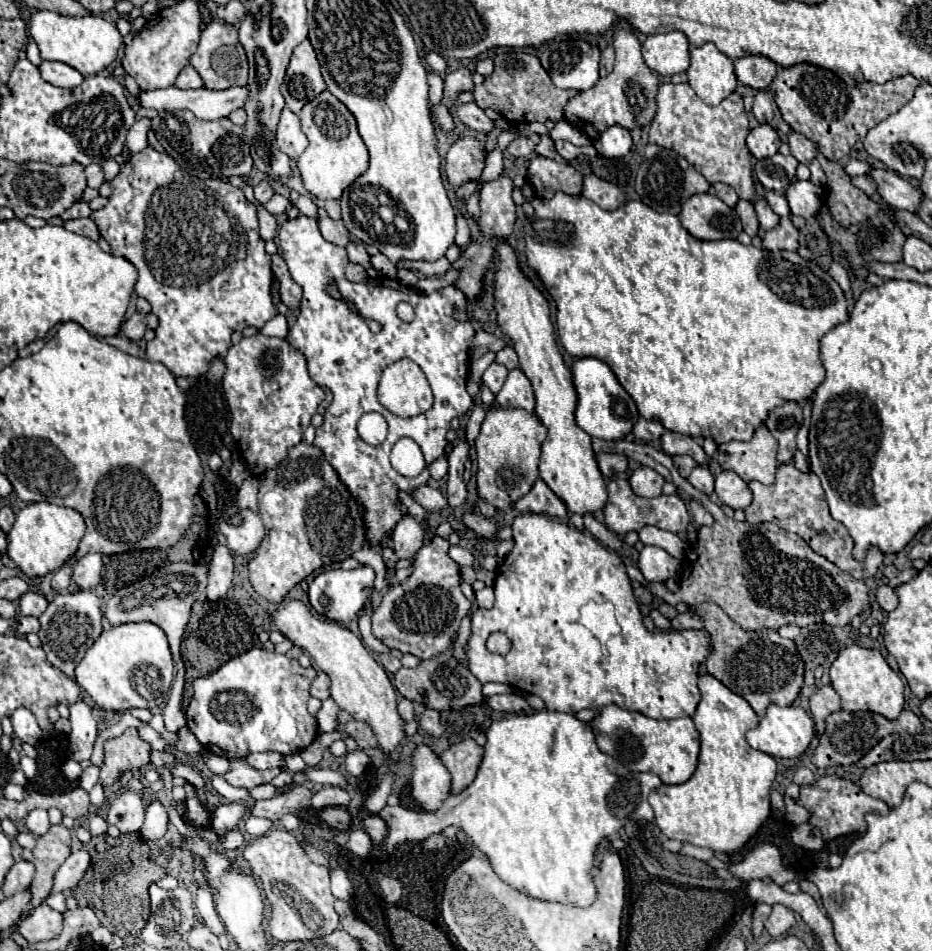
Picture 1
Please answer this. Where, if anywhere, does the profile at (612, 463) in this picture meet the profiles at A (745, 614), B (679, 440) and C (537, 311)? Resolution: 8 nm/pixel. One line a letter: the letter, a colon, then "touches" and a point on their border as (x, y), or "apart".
A: touches (614, 453)
B: apart
C: touches (599, 468)

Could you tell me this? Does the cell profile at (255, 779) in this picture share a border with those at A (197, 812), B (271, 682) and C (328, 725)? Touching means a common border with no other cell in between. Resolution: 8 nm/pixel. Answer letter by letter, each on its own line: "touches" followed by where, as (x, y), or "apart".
A: apart
B: touches (237, 758)
C: apart

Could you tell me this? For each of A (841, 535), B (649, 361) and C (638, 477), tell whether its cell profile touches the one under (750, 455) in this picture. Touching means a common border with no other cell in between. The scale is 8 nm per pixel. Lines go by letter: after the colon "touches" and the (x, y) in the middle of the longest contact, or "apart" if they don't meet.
A: touches (765, 483)
B: touches (742, 440)
C: apart

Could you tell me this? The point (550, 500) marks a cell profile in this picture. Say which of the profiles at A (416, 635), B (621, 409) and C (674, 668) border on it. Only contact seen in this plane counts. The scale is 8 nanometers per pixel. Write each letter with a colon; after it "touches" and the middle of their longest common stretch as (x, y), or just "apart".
A: apart
B: apart
C: touches (541, 513)

